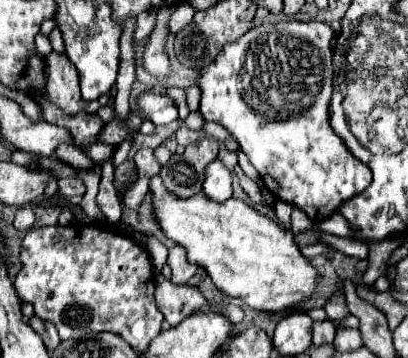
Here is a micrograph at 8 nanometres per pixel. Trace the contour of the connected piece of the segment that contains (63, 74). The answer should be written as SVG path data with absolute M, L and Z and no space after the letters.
M52 52L46 60L46 92L48 100L58 106L64 114L80 114L86 110L86 102L80 96L78 72L76 66L56 52Z

